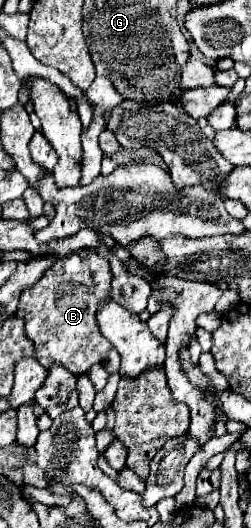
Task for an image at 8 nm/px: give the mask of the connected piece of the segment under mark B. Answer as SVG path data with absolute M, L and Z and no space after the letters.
M79 249L71 257L61 257L37 285L21 293L17 315L25 319L25 333L33 341L37 361L43 367L63 365L79 377L107 357L113 345L99 333L95 317L99 305L111 297L111 277L111 267L105 257Z

